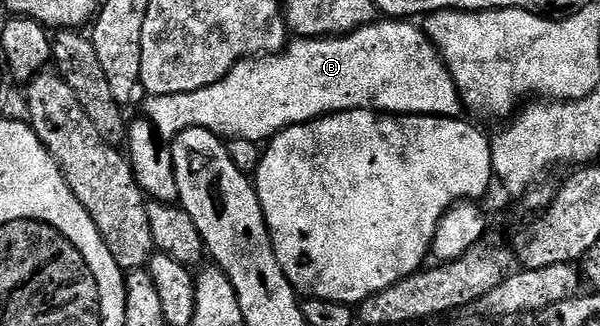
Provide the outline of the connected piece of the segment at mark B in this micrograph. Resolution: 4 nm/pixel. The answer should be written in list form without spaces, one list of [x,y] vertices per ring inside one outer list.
[[[378,19],[371,25],[364,25],[361,29],[355,29],[351,33],[343,33],[339,37],[302,37],[300,40],[303,43],[303,47],[297,47],[297,49],[305,49],[303,59],[297,59],[303,51],[297,51],[297,53],[291,51],[287,57],[283,55],[283,59],[275,59],[275,61],[272,61],[268,55],[240,61],[226,77],[219,79],[219,83],[211,83],[199,91],[176,93],[175,95],[159,95],[158,97],[146,96],[144,98],[146,100],[144,116],[153,124],[153,128],[157,130],[157,136],[162,139],[177,137],[185,129],[210,129],[212,133],[216,133],[222,139],[238,137],[239,139],[247,139],[248,141],[256,141],[258,143],[268,142],[270,137],[274,137],[276,133],[292,125],[302,125],[305,121],[316,121],[318,117],[324,117],[331,113],[341,113],[345,109],[371,109],[381,115],[460,118],[463,113],[461,97],[457,94],[457,88],[451,79],[445,60],[441,58],[437,53],[437,48],[429,41],[429,36],[425,34],[424,28],[417,26],[416,29],[413,25],[416,24],[409,19]]]

